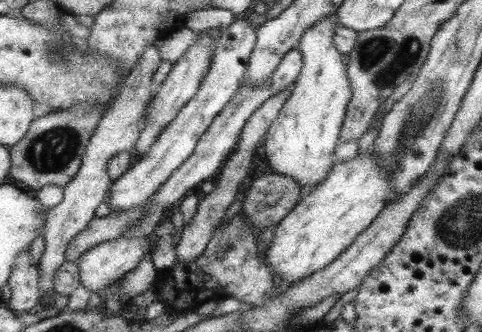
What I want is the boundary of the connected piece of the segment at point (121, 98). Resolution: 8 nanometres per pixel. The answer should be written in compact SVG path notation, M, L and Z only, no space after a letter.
M158 40L144 50L139 63L134 69L131 69L132 73L124 81L119 96L113 100L104 113L83 157L80 171L74 180L63 187L62 202L47 212L47 224L43 233L45 250L39 262L40 296L44 299L55 294L54 279L56 279L56 273L60 267L67 261L67 251L72 240L88 229L90 222L96 218L96 209L105 202L109 195L109 190L114 182L109 176L109 161L115 155L127 153L137 147L145 111L154 96L152 81L162 65L162 59Z

